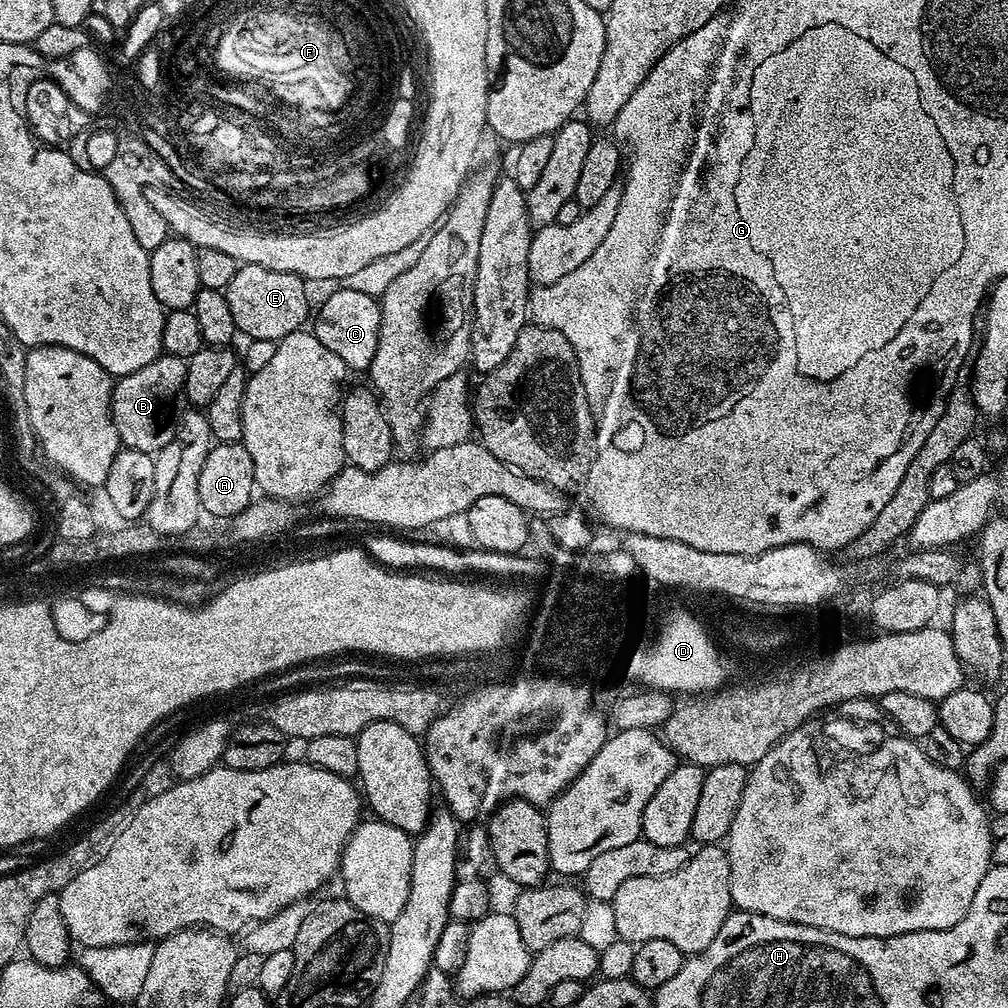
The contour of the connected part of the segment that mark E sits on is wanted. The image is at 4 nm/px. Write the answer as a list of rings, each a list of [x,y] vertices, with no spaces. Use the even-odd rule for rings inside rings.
[[[253,264],[239,265],[230,278],[228,285],[222,289],[230,314],[236,323],[237,333],[243,334],[248,340],[285,340],[291,332],[301,331],[305,327],[304,319],[308,316],[308,292],[306,282],[301,276],[286,274],[278,270],[266,270],[266,266],[254,266]]]

